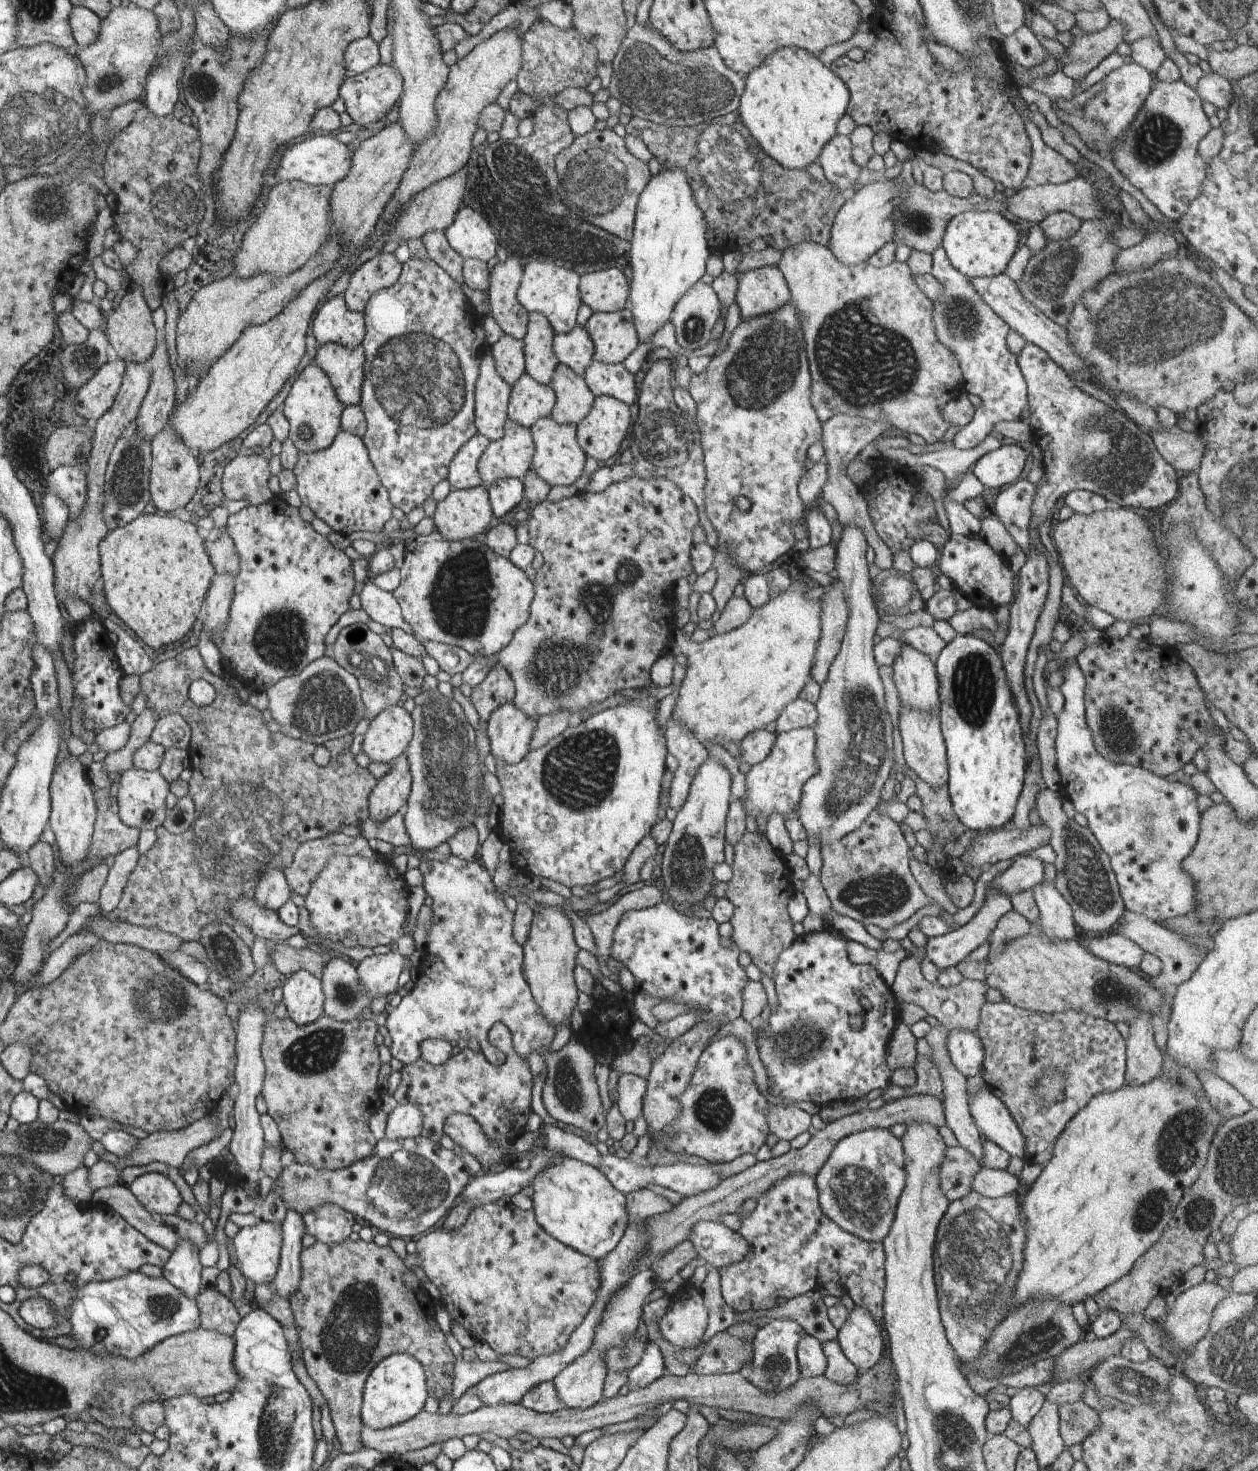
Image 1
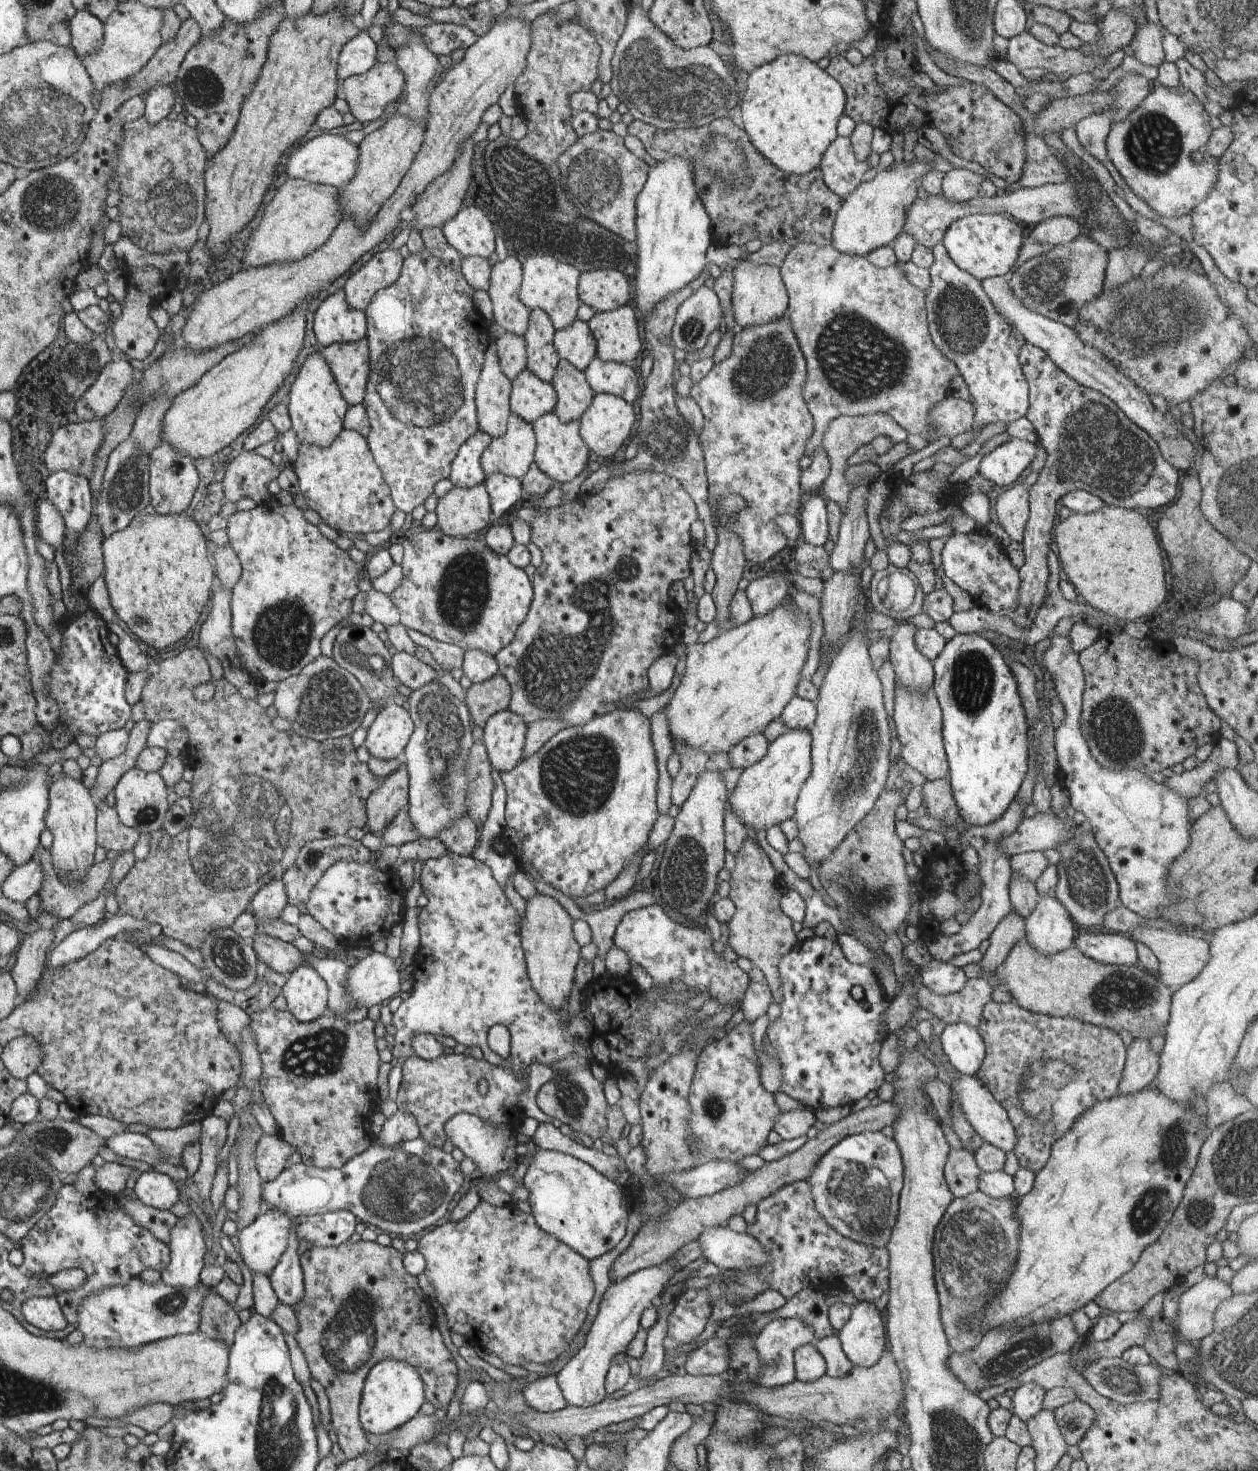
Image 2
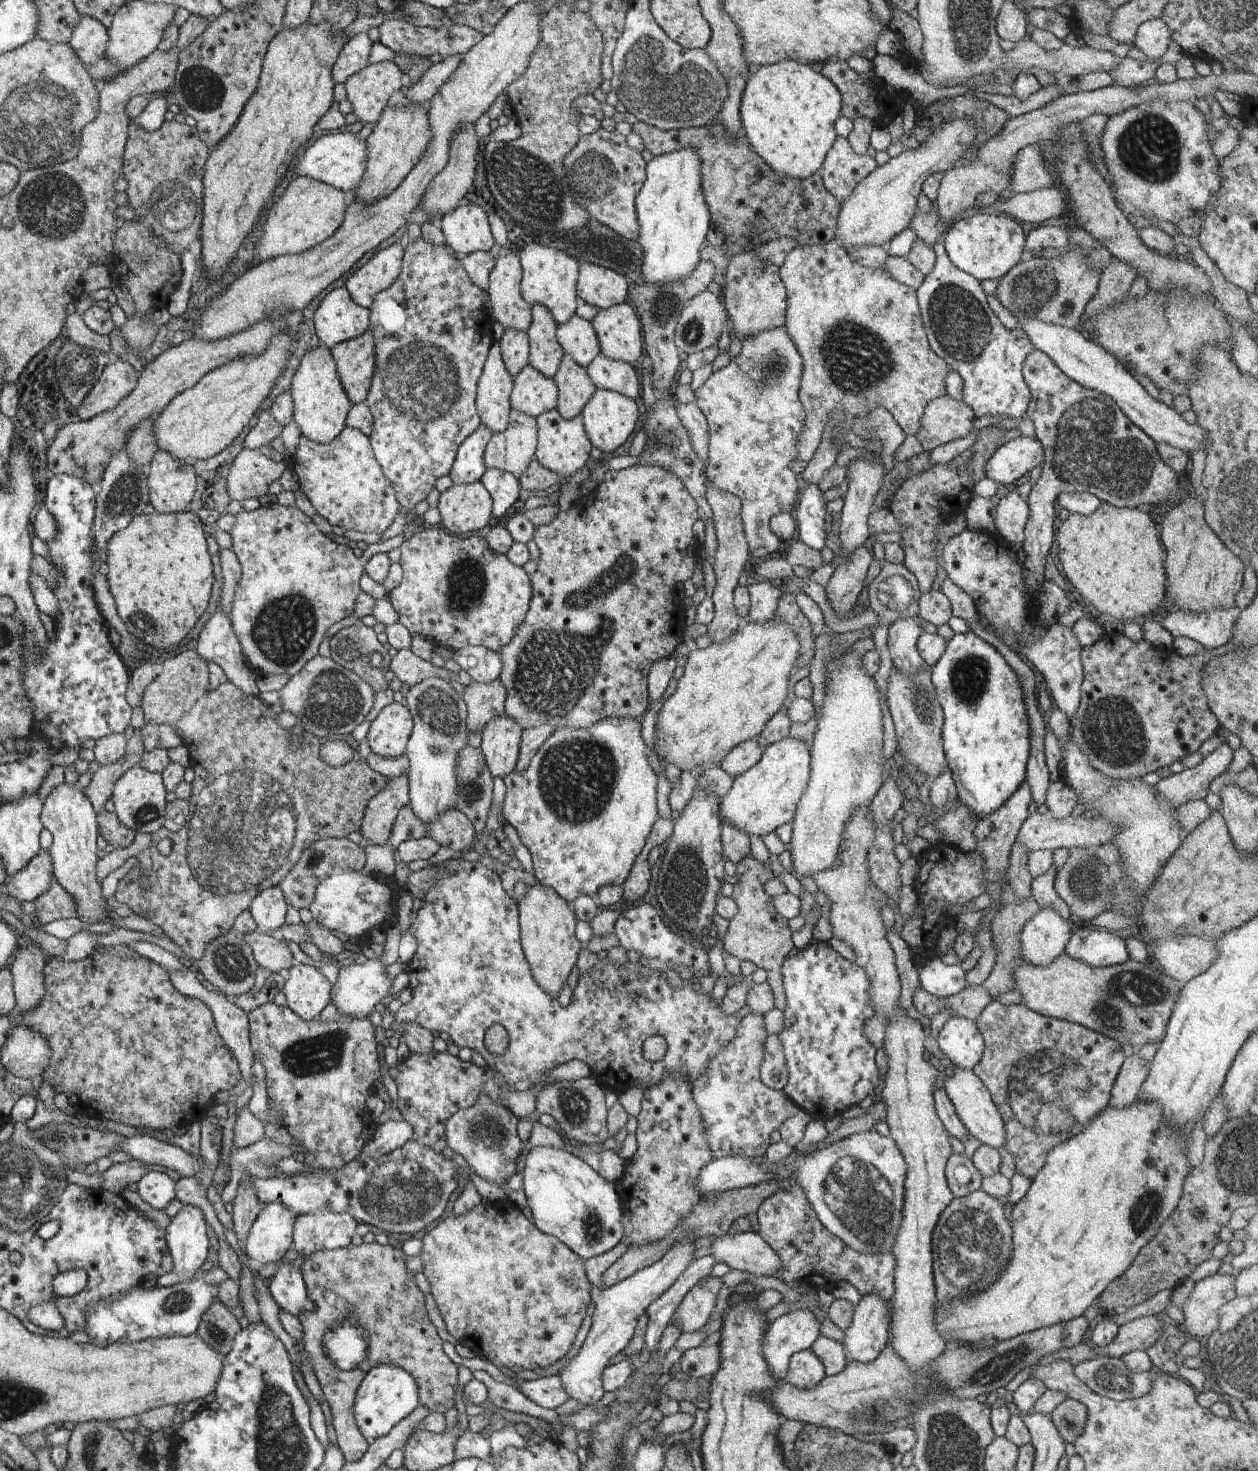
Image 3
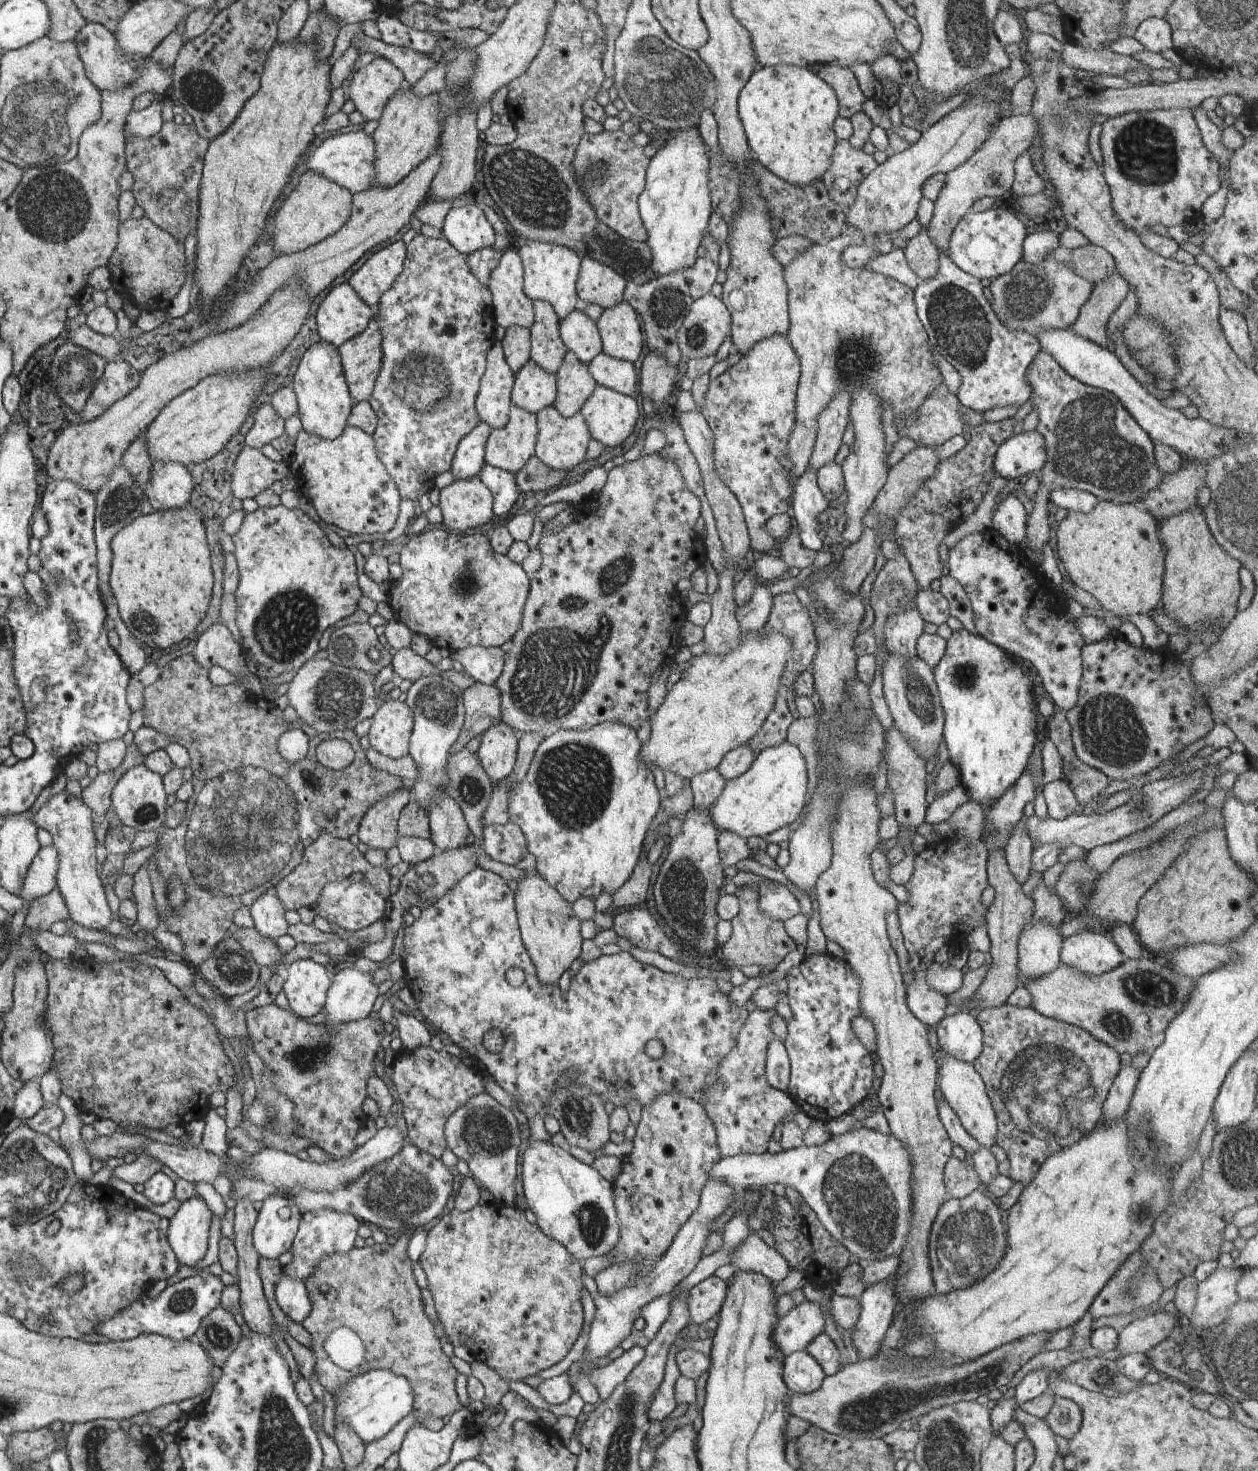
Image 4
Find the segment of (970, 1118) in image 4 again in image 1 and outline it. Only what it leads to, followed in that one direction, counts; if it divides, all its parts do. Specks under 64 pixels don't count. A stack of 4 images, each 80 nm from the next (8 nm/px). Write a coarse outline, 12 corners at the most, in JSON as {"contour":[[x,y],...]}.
{"contour":[[984,1086],[967,1110],[980,1134],[1023,1158],[1021,1136],[1007,1108]]}

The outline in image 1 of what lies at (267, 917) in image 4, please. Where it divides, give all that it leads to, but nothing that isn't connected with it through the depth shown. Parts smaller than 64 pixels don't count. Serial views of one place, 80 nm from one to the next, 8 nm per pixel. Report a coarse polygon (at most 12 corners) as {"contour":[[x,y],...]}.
{"contour":[[281,870],[257,882],[254,900],[276,912],[289,899]]}

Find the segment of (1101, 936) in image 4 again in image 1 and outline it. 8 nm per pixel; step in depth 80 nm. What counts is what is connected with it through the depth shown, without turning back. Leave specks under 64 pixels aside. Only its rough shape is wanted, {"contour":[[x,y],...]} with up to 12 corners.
{"contour":[[1115,932],[1087,938],[1093,956],[1123,966],[1140,967],[1144,951]]}

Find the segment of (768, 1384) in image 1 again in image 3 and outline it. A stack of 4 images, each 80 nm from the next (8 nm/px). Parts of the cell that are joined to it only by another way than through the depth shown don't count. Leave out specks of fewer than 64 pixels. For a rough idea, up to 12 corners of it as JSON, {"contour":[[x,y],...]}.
{"contour":[[809,1310],[767,1324],[761,1354],[776,1381],[820,1333]]}

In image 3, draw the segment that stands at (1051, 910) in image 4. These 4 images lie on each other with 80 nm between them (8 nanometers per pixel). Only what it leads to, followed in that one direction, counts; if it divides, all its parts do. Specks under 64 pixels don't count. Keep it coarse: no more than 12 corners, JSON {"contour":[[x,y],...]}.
{"contour":[[1054,865],[1033,878],[1031,897],[1065,921],[1070,913],[1053,889]]}

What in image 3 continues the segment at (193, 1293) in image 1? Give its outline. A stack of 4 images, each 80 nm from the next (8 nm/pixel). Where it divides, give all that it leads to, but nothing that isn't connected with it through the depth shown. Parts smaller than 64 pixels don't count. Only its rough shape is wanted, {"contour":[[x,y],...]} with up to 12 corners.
{"contour":[[185,1204],[163,1232],[172,1270],[156,1286],[169,1287],[207,1266],[206,1223]]}

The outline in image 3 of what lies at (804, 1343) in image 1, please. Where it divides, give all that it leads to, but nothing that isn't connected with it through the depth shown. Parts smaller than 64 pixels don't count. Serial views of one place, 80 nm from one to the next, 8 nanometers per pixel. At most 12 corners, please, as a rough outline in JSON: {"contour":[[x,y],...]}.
{"contour":[[810,1349],[789,1358],[782,1382],[813,1388],[824,1376]]}

